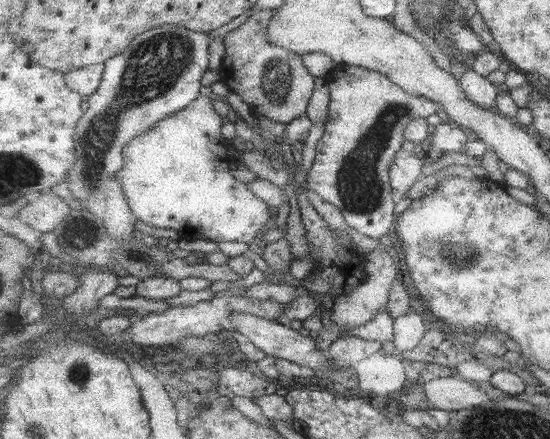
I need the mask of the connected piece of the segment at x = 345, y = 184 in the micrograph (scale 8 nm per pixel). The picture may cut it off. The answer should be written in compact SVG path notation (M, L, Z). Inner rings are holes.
M337 64L336 68L325 77L326 85L330 91L330 110L328 115L328 120L326 121L326 130L325 135L321 138L321 141L316 147L316 158L312 163L310 163L310 176L309 176L309 187L319 196L322 196L322 199L327 203L331 203L337 207L344 216L346 223L349 227L353 228L357 232L364 234L366 236L379 239L383 237L386 233L389 235L391 228L394 229L395 215L395 205L397 205L397 197L395 195L395 189L391 185L391 179L389 179L389 165L396 158L397 153L399 153L403 147L403 141L405 141L404 133L406 132L407 126L410 124L410 121L416 120L417 118L426 118L429 115L437 112L437 102L431 101L430 99L423 98L421 96L413 96L409 93L406 93L397 83L391 81L389 77L379 73L378 71L371 71L365 69L364 67L357 67L356 65L347 65L347 64Z

